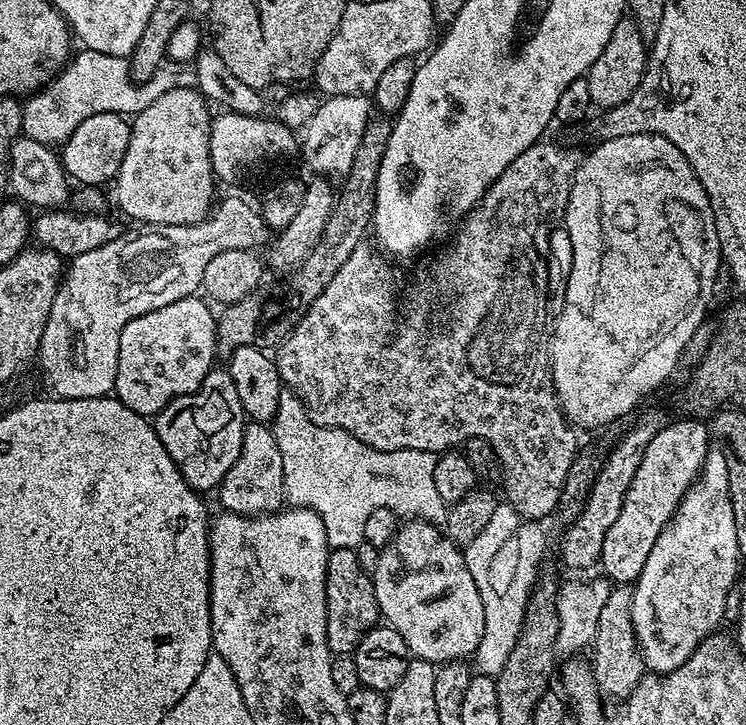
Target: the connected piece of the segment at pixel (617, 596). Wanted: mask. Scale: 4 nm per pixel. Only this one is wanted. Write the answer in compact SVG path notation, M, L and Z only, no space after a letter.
M616 586L609 591L606 606L602 606L602 614L598 618L598 630L594 641L596 653L590 656L590 663L596 673L596 685L605 697L613 696L616 702L627 700L646 672L631 618L632 591L633 589L628 586Z

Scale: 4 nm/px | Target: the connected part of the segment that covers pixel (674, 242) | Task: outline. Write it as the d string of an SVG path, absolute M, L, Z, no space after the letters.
M639 132L638 134L626 134L626 138L610 138L609 140L599 141L595 145L589 156L585 155L581 159L579 168L576 169L574 178L572 179L572 189L570 190L570 198L568 205L564 211L562 221L563 227L568 227L568 240L572 243L572 269L568 272L568 285L564 288L564 305L560 308L560 317L555 317L554 323L550 328L550 355L552 357L552 383L556 386L556 397L560 399L560 408L564 411L565 416L573 425L584 428L600 428L603 424L612 424L615 420L620 420L623 416L631 417L637 411L636 407L651 394L655 388L660 388L672 376L672 371L684 360L684 351L690 342L690 338L694 338L694 330L698 330L698 326L702 326L709 319L708 307L712 304L712 291L716 288L716 275L722 272L722 257L720 254L720 243L718 242L718 230L716 229L716 219L714 218L714 210L710 206L710 198L706 198L706 190L702 190L702 182L698 182L698 178L694 174L694 170L690 166L690 162L686 162L686 154L682 154L682 150L678 150L678 146L674 146L674 142L670 142L666 138L662 138L658 134L650 134L649 132Z

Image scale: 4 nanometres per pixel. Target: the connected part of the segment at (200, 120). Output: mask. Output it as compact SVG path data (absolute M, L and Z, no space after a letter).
M177 86L162 98L154 98L146 110L131 121L132 133L122 158L122 166L114 177L116 204L132 220L149 224L197 224L208 219L214 208L212 191L218 185L218 177L212 168L211 134L213 113L208 113L209 101L195 87Z

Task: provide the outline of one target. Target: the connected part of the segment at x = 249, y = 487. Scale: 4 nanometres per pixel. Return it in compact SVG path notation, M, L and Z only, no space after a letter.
M248 422L244 425L242 450L238 462L230 466L230 474L218 489L220 508L239 516L267 516L285 507L284 475L282 474L282 453L268 424Z

